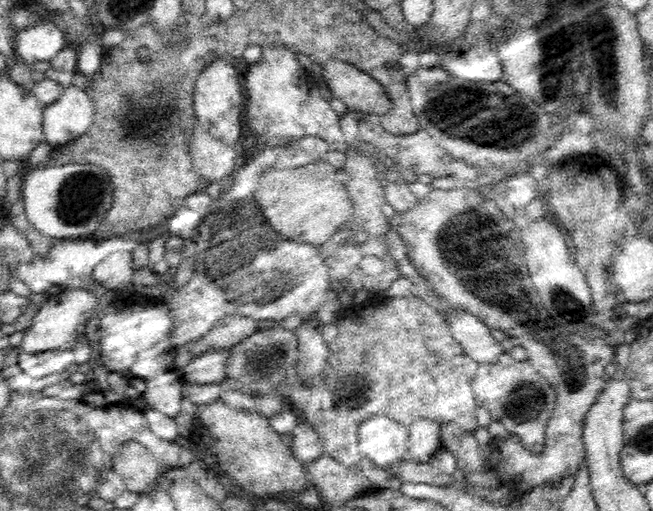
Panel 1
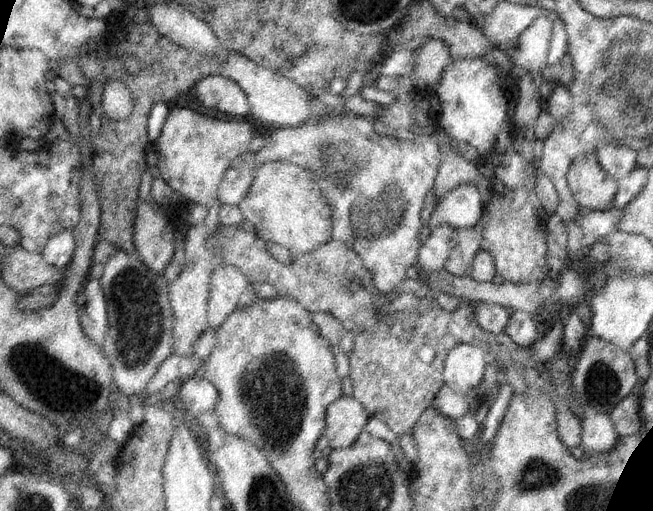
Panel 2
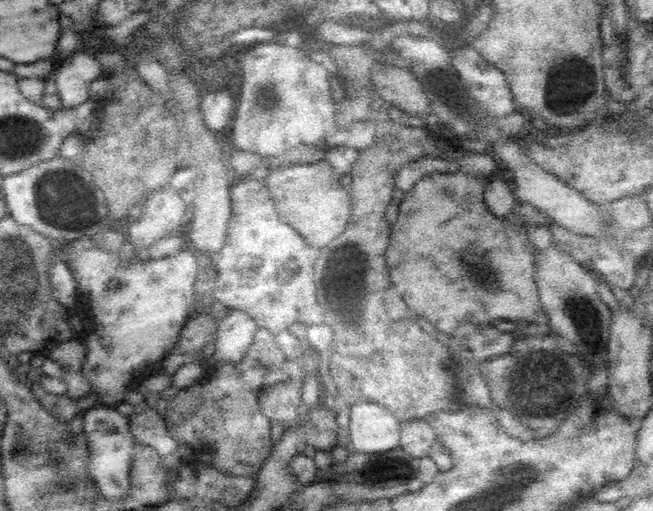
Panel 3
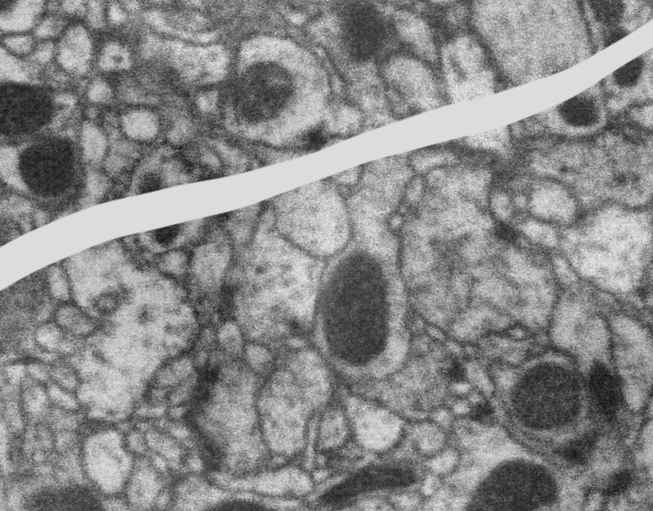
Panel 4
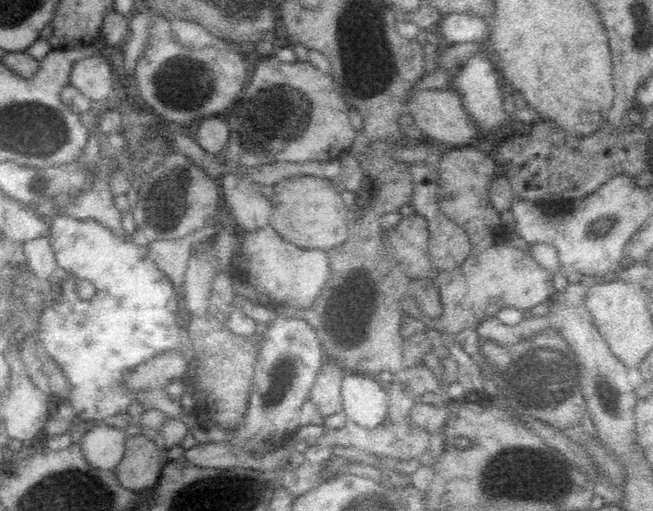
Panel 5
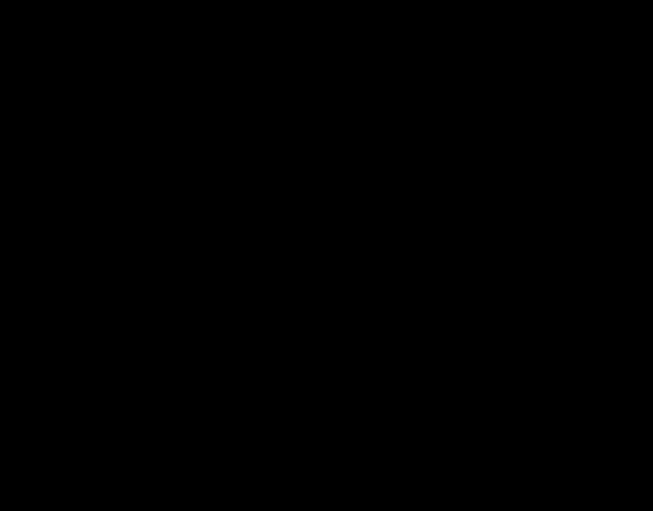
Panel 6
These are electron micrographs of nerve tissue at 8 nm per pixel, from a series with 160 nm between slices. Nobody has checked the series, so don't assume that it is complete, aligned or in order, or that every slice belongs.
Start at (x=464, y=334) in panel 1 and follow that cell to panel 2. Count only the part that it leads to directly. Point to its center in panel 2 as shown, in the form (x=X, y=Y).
(x=346, y=420)

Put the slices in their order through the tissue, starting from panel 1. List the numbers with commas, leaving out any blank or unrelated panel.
1, 2, 3, 4, 5

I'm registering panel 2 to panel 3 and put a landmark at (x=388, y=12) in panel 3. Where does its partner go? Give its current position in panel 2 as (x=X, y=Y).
(x=94, y=216)

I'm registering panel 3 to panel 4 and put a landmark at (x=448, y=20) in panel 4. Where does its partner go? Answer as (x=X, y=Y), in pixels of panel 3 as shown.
(x=460, y=41)

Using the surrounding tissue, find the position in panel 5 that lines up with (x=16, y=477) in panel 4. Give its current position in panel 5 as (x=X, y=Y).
(x=13, y=475)

